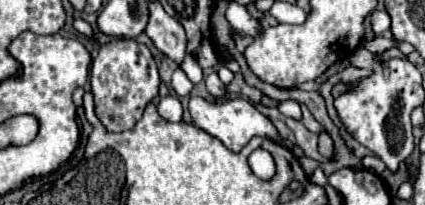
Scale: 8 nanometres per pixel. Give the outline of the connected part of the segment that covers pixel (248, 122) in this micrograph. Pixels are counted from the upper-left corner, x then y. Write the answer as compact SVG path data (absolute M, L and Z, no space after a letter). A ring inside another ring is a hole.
M191 96L189 112L191 112L191 118L193 118L195 126L199 126L201 130L219 138L231 152L241 152L253 136L265 136L265 138L271 138L271 140L279 142L279 132L269 122L269 118L265 118L255 106L251 106L243 98L217 102L217 100L205 100L201 96Z

